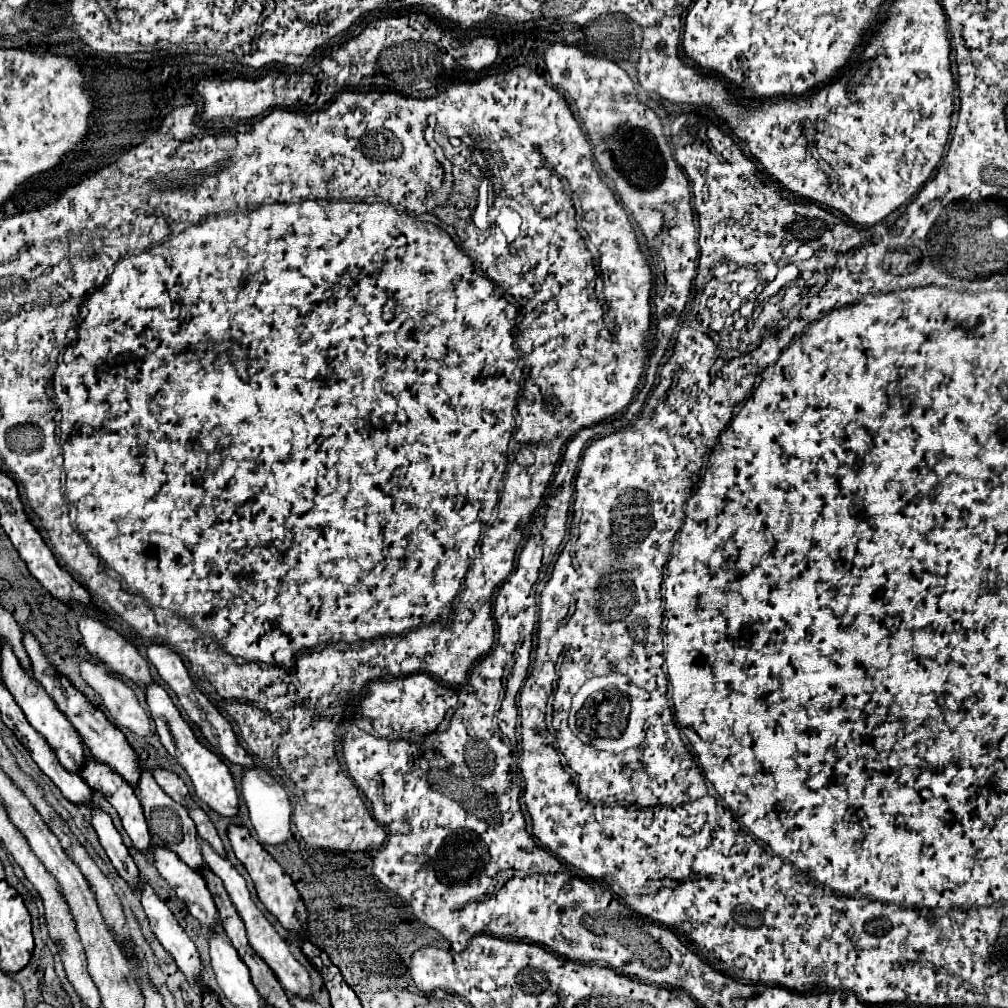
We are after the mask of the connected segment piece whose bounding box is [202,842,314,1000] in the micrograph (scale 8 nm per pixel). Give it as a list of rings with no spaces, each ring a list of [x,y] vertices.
[[[202,842],[202,856],[204,856],[208,868],[224,882],[224,888],[226,888],[226,892],[228,892],[232,904],[236,906],[236,910],[238,910],[238,914],[240,914],[240,918],[242,918],[242,922],[244,922],[244,926],[246,926],[246,934],[248,934],[250,946],[252,946],[252,948],[256,950],[256,954],[258,954],[262,960],[266,960],[266,964],[274,970],[274,974],[276,974],[276,978],[282,982],[286,994],[302,994],[302,998],[314,1000],[310,974],[308,974],[306,968],[292,956],[292,952],[288,950],[286,942],[278,936],[276,928],[274,928],[274,926],[266,920],[266,916],[258,910],[258,906],[254,904],[254,900],[252,900],[252,896],[250,896],[250,892],[248,892],[248,888],[246,888],[246,880],[236,872],[236,868],[234,868],[226,858],[218,856],[206,842]]]

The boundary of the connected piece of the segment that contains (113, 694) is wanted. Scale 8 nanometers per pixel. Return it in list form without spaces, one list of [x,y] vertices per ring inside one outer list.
[[[80,660],[80,674],[102,696],[112,724],[122,722],[122,728],[128,728],[132,734],[142,738],[150,734],[150,718],[138,704],[136,694],[128,684],[108,674],[104,666],[96,666],[86,660]]]

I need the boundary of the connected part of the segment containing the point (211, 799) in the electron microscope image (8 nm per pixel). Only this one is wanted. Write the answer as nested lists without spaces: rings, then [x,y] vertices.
[[[150,684],[150,690],[146,690],[146,700],[150,706],[150,716],[156,724],[156,732],[160,736],[160,742],[164,744],[164,748],[168,750],[168,754],[172,758],[178,760],[178,764],[186,770],[186,774],[190,776],[196,796],[200,800],[204,800],[214,812],[218,812],[224,818],[234,818],[238,816],[238,804],[240,804],[240,796],[234,784],[234,778],[228,770],[228,766],[214,754],[210,752],[206,746],[202,746],[198,742],[198,738],[194,736],[192,728],[188,726],[188,722],[184,722],[184,718],[180,716],[178,708],[174,706],[172,698],[168,696],[168,692],[164,688],[160,688],[158,684]]]

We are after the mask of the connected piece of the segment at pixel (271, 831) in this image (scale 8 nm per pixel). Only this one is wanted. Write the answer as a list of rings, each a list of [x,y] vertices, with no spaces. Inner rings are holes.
[[[248,768],[242,776],[242,796],[250,810],[250,822],[258,834],[258,840],[264,844],[282,844],[290,836],[290,816],[292,804],[284,788],[262,768]]]

